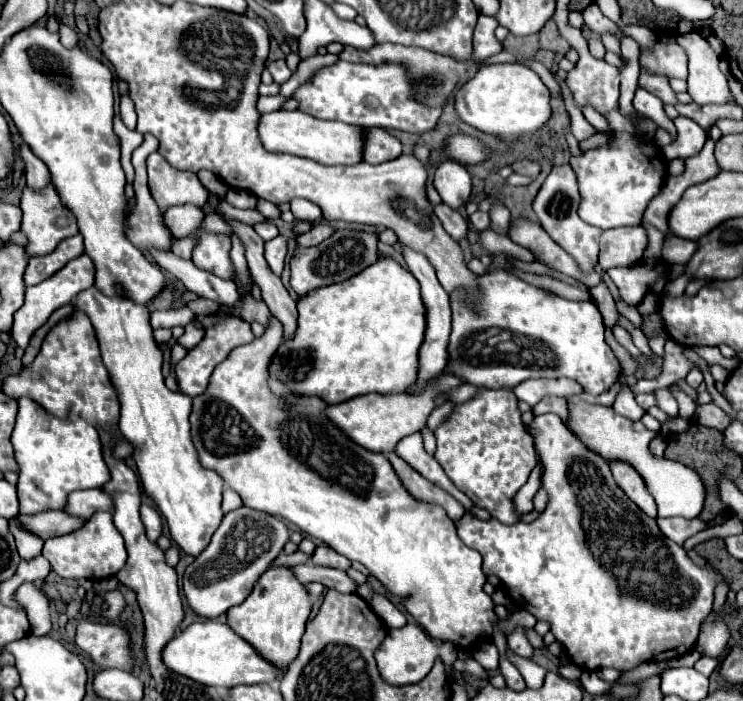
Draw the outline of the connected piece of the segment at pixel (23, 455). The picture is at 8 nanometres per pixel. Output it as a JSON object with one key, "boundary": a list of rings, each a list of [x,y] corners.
{"boundary":[[[21,397],[11,443],[21,469],[17,483],[19,513],[63,509],[71,491],[103,487],[109,481],[109,469],[101,455],[99,435],[95,427],[83,421],[77,413],[69,413],[67,419],[59,419],[33,399]]]}

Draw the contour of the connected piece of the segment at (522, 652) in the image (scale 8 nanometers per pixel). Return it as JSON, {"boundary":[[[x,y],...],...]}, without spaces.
{"boundary":[[[515,629],[509,637],[507,637],[507,643],[509,643],[509,649],[519,655],[519,657],[525,657],[525,659],[531,659],[533,657],[533,647],[529,645],[527,637],[525,637],[525,629]]]}

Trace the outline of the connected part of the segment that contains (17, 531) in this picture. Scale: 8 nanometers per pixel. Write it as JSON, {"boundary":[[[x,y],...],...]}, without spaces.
{"boundary":[[[11,527],[13,535],[15,535],[15,543],[17,543],[17,551],[21,555],[21,559],[31,561],[37,555],[41,555],[43,549],[43,539],[37,539],[37,535],[29,535],[29,531],[21,531],[21,527]]]}

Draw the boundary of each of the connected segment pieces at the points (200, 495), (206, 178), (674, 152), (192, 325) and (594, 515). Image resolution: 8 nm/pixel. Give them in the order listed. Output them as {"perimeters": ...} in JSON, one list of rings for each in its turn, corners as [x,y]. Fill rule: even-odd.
{"perimeters":[[[[89,287],[81,291],[75,299],[75,307],[81,309],[89,319],[95,329],[99,349],[101,349],[101,359],[103,365],[109,371],[111,383],[117,391],[119,403],[121,403],[121,417],[119,417],[119,429],[129,439],[133,445],[133,459],[139,469],[141,485],[145,493],[155,501],[157,509],[165,515],[169,533],[173,541],[189,555],[197,557],[211,541],[211,535],[217,531],[223,513],[221,513],[221,485],[223,479],[209,469],[203,469],[197,459],[197,451],[191,441],[191,425],[189,425],[189,413],[191,413],[191,403],[193,399],[183,395],[183,393],[173,393],[165,387],[165,379],[161,373],[163,365],[163,353],[155,343],[153,329],[149,323],[151,311],[145,305],[135,303],[133,299],[125,295],[113,295],[107,297],[103,295],[97,287]]],[[[201,170],[197,173],[202,185],[211,193],[215,193],[220,198],[224,198],[228,186],[218,176],[207,170]]],[[[677,117],[673,123],[677,127],[677,139],[671,145],[663,147],[663,155],[669,161],[675,157],[687,159],[687,157],[697,155],[703,149],[707,133],[695,121],[687,119],[687,117]]],[[[192,320],[185,326],[184,334],[178,339],[178,343],[191,349],[204,337],[205,328],[197,320]]],[[[555,413],[539,415],[539,417],[535,417],[527,425],[527,431],[533,437],[535,453],[537,453],[539,463],[541,463],[541,489],[547,491],[549,501],[547,501],[545,511],[541,513],[541,519],[535,519],[533,523],[521,523],[519,521],[519,523],[506,525],[495,518],[481,521],[481,519],[475,519],[469,513],[463,515],[461,523],[455,525],[457,527],[457,535],[461,537],[461,541],[467,547],[471,547],[471,549],[475,549],[475,551],[481,553],[481,557],[483,557],[483,573],[487,577],[495,575],[495,577],[499,577],[505,583],[507,595],[513,599],[515,607],[529,611],[531,615],[535,615],[537,621],[549,623],[551,625],[551,633],[555,635],[555,639],[565,645],[567,655],[581,669],[597,671],[597,669],[603,669],[603,667],[613,667],[619,673],[627,673],[627,671],[639,667],[641,663],[667,661],[671,657],[679,657],[679,655],[689,653],[691,647],[695,647],[695,641],[699,637],[701,621],[713,611],[713,589],[715,589],[715,585],[719,581],[723,581],[723,575],[719,575],[717,571],[713,571],[713,567],[697,567],[689,559],[687,551],[681,545],[673,543],[671,539],[667,539],[659,531],[655,519],[649,519],[649,515],[645,515],[643,511],[637,511],[637,507],[633,507],[633,503],[629,503],[629,499],[621,491],[621,487],[617,487],[617,483],[615,483],[615,479],[611,475],[611,469],[609,469],[609,463],[605,459],[601,459],[597,453],[585,449],[585,445],[581,441],[577,441],[575,435],[565,427],[565,423],[561,421],[559,415],[555,415]]]]}

